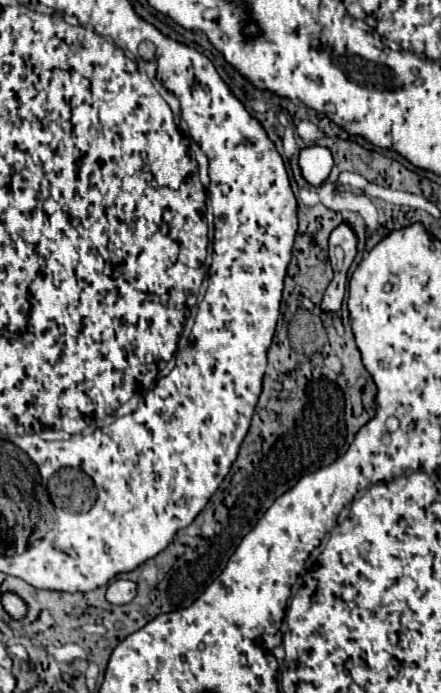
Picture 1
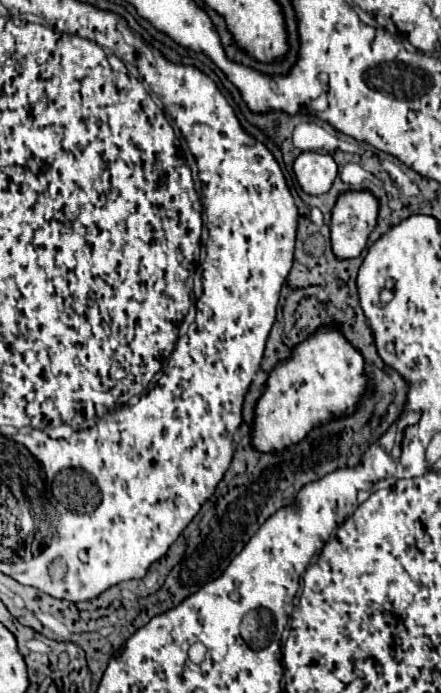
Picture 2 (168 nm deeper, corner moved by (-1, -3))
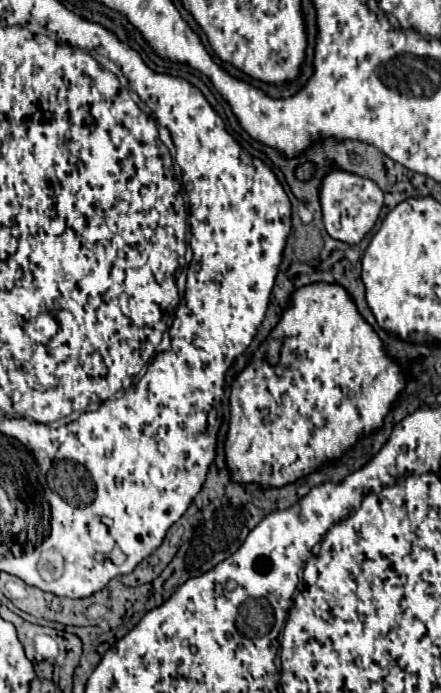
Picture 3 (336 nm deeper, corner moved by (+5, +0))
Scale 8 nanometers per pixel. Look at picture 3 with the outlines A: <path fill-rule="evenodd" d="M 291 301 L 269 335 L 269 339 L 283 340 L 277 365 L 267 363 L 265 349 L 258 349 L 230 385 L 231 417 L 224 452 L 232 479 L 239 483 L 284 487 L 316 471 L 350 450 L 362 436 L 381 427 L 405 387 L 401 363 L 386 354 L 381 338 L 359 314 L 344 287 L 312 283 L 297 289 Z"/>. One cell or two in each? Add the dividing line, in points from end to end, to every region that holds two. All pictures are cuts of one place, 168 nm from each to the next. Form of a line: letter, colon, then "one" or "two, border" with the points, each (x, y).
A: one

